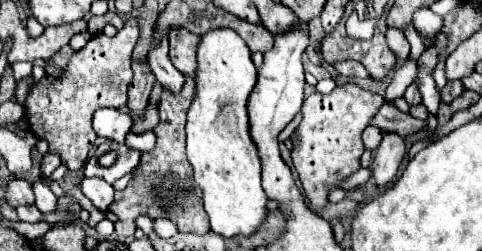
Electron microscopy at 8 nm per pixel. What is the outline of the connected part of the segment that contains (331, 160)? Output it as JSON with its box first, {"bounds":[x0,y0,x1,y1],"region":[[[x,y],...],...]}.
{"bounds":[292,84,384,208],"region":[[[354,84],[336,86],[330,94],[314,92],[304,100],[302,122],[296,130],[300,138],[300,148],[292,152],[292,160],[306,190],[306,196],[314,208],[326,206],[326,190],[336,188],[342,178],[350,176],[360,168],[360,156],[364,152],[362,132],[382,104],[384,98],[380,94],[368,92]]]}

